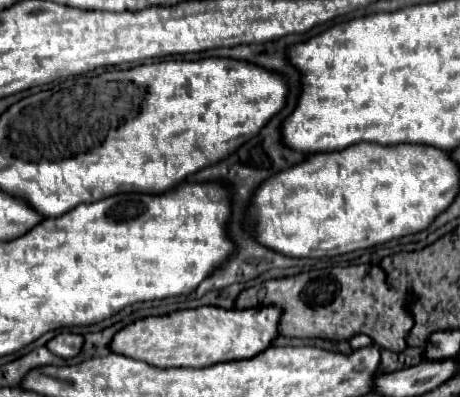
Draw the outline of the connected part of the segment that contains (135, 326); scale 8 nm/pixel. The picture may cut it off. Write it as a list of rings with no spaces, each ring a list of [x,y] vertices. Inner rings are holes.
[[[203,306],[195,310],[181,310],[167,316],[149,316],[143,320],[137,320],[123,330],[119,330],[111,342],[109,348],[115,354],[147,362],[149,366],[157,368],[205,368],[217,362],[225,360],[243,360],[249,356],[255,356],[271,346],[271,340],[277,336],[277,322],[279,322],[281,310],[275,306],[255,306],[247,310],[223,310],[215,306]]]

